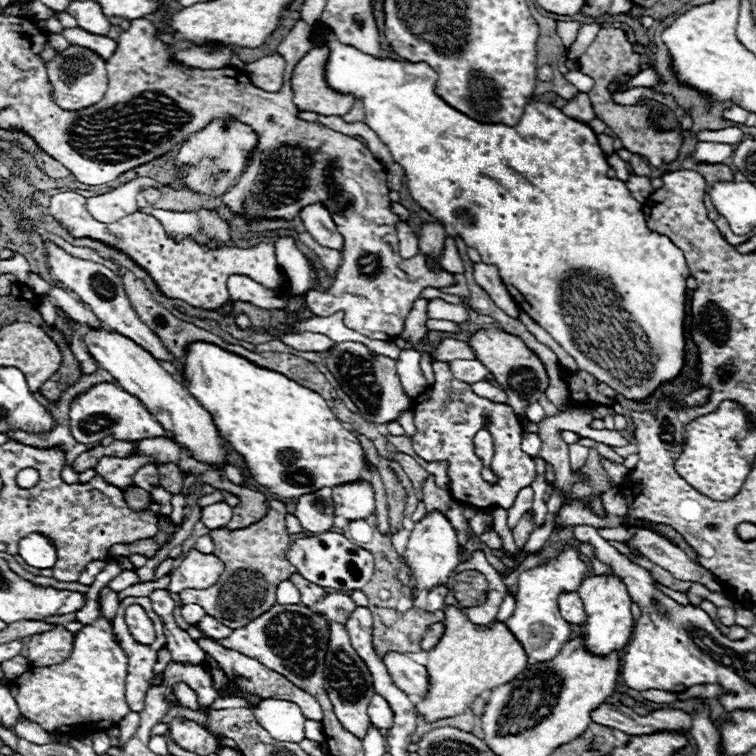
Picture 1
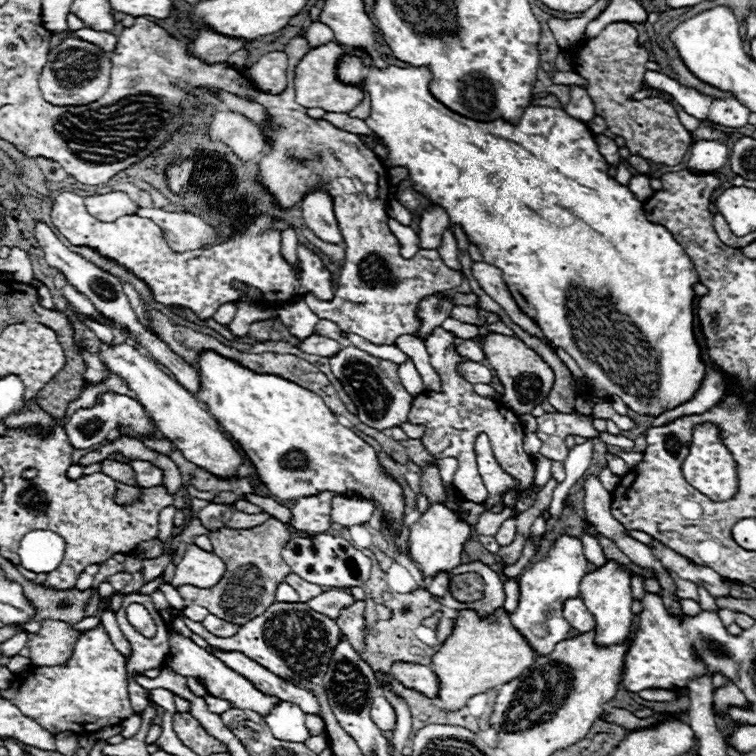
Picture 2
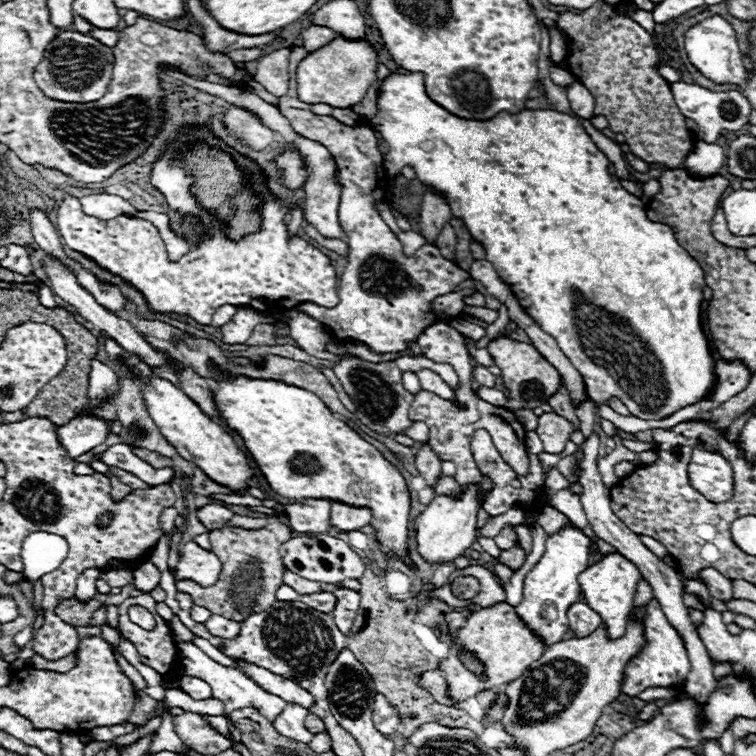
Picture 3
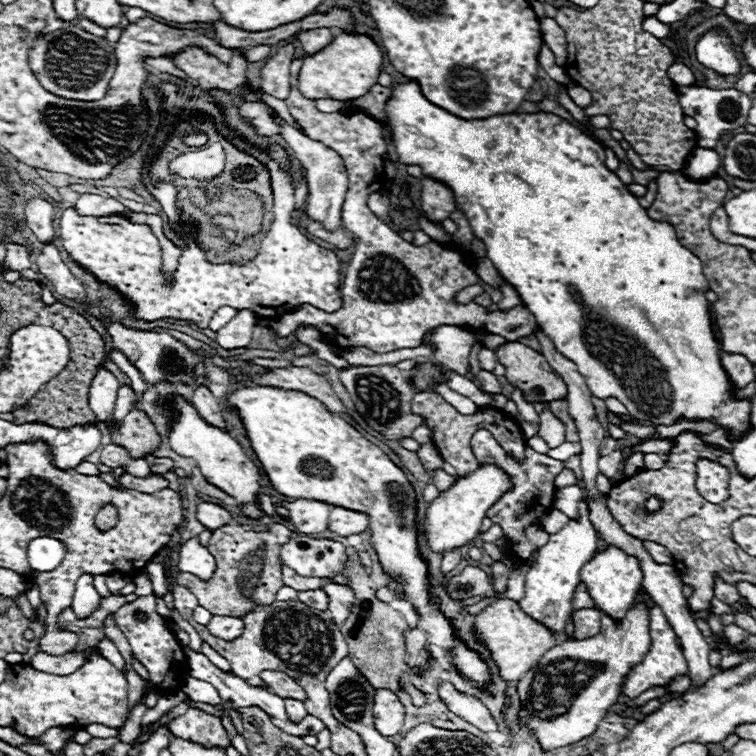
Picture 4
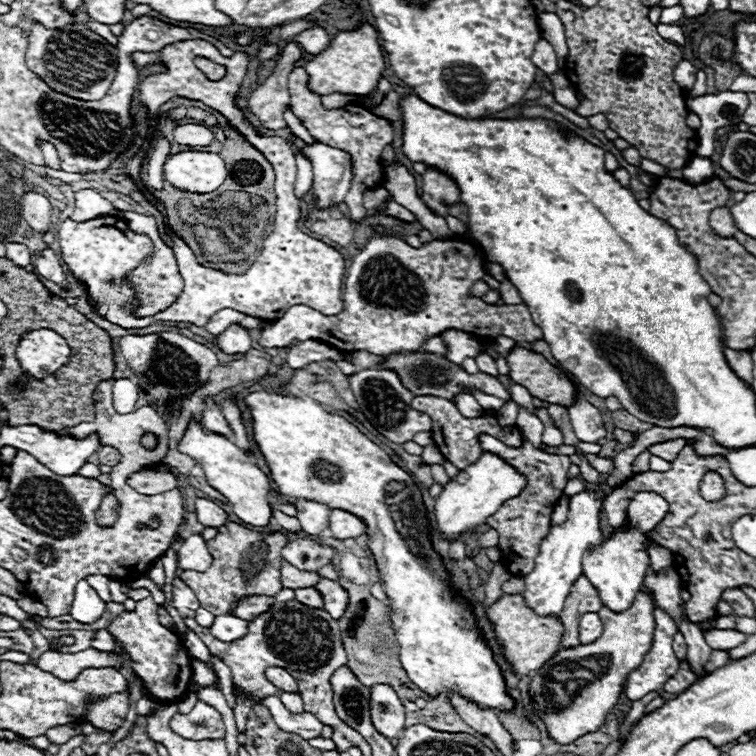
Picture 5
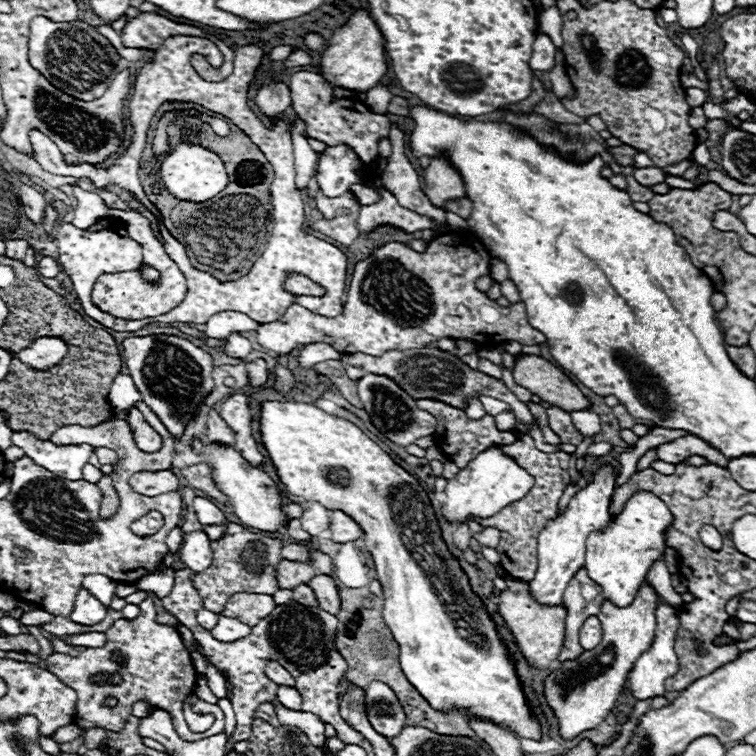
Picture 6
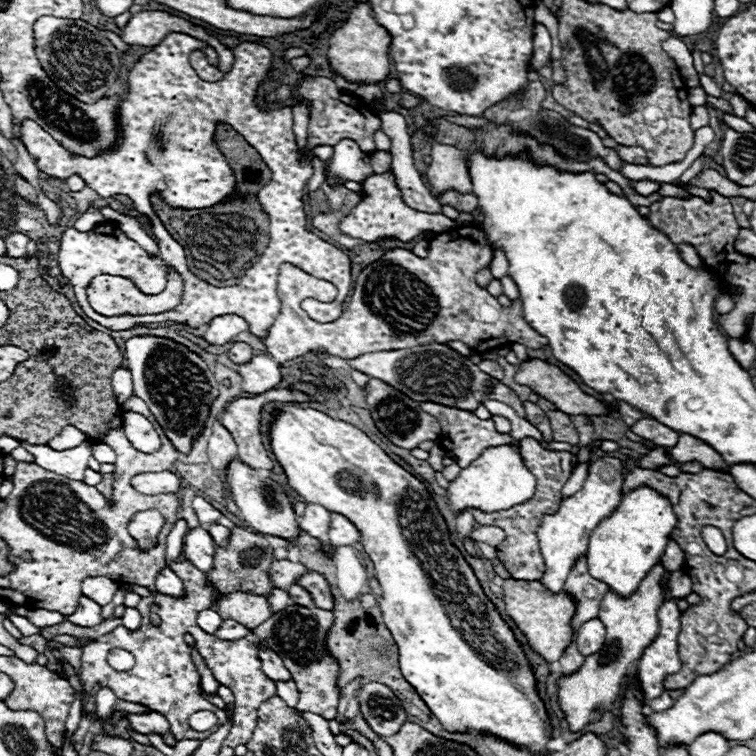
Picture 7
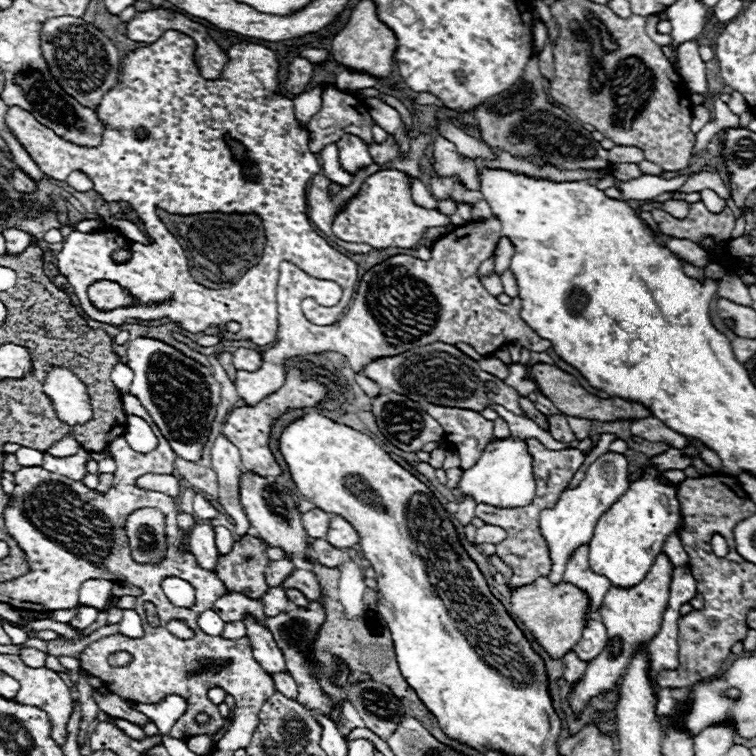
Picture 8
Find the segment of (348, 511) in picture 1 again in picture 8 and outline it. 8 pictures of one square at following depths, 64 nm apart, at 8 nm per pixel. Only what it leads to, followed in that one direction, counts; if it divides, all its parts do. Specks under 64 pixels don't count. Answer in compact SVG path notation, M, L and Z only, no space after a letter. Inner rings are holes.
M332 516L326 540L334 548L352 548L354 544L360 542L360 536L358 536L358 532L354 530L354 526L348 520L344 520L342 516Z

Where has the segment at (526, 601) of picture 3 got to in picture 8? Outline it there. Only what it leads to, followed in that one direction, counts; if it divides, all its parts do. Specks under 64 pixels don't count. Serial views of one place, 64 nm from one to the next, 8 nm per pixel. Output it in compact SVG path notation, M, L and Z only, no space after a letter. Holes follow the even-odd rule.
M606 452L600 458L596 458L588 470L584 480L580 482L578 488L574 490L566 490L562 492L562 496L558 498L558 504L552 510L540 512L540 532L548 544L550 550L550 560L552 560L552 568L548 574L548 580L552 584L562 582L566 564L570 560L570 556L576 552L578 546L590 542L596 520L610 510L610 506L628 490L628 460L622 454L614 454L614 452Z

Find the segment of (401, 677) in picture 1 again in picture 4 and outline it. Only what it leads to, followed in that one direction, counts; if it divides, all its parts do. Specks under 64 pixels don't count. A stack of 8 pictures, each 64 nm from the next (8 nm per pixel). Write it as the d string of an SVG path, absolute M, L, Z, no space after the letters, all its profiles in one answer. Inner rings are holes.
M440 682L438 684L438 696L440 700L444 700L444 704L458 712L458 716L462 718L470 718L470 722L474 726L478 726L480 730L498 730L498 724L496 720L492 718L492 714L488 712L488 708L476 700L474 696L466 696L466 694L460 694L450 682Z

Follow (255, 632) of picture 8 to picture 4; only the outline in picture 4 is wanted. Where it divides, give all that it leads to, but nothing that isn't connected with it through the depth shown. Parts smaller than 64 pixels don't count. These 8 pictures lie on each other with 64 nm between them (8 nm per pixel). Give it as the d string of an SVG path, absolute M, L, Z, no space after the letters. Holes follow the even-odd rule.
M268 670L266 674L260 674L260 678L266 682L266 686L268 686L274 694L278 694L278 696L282 696L282 698L294 698L294 700L302 700L302 702L306 700L304 688L298 686L298 682L296 682L294 678L286 676L286 674L282 674L282 672L272 672L272 670Z

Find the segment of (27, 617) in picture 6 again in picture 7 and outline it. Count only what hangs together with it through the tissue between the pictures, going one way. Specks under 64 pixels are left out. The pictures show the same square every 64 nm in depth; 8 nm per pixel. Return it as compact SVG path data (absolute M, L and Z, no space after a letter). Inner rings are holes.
M28 610L28 620L34 624L34 626L52 626L52 624L58 624L62 620L66 620L66 616L58 614L58 612L50 612L50 610Z

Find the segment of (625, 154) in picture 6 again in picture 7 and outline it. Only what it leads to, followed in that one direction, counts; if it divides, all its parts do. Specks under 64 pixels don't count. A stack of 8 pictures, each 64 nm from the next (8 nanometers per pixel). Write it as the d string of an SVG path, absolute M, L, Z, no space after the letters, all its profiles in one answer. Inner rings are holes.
M530 70L528 80L530 80L528 90L522 92L522 96L512 96L510 100L502 100L502 102L494 104L494 108L486 110L484 116L486 116L490 122L496 122L496 124L500 124L500 122L510 122L514 128L526 130L526 132L530 132L532 136L536 136L538 140L544 140L544 142L554 144L554 146L556 146L562 154L566 154L566 156L572 156L572 158L578 158L578 160L590 160L590 158L594 158L596 154L600 154L600 156L608 162L608 166L614 168L614 170L618 170L618 168L622 168L622 166L626 164L624 160L620 160L618 152L616 152L614 148L606 148L606 146L602 144L602 140L600 140L594 132L584 130L584 128L570 126L568 120L564 120L560 114L550 112L550 110L542 110L542 108L540 108L540 102L542 102L544 96L546 96L544 84L538 80L536 70Z

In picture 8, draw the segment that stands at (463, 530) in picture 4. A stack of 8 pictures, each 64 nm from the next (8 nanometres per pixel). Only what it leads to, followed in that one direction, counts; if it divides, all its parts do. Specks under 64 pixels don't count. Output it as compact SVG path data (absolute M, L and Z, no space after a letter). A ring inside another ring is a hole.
M504 438L500 442L488 444L480 460L470 470L462 472L456 502L460 502L462 496L472 496L476 504L488 504L496 508L530 504L530 500L536 496L536 480L532 474L532 456L526 450L526 442L518 438Z

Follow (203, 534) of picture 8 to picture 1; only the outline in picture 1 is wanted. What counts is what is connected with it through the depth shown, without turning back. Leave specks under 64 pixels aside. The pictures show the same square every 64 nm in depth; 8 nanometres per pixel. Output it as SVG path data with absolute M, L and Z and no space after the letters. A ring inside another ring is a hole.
M192 548L184 556L180 566L170 574L168 592L180 594L186 588L194 590L210 588L212 584L218 582L222 572L224 572L222 560L218 560L214 554L202 554L196 548Z

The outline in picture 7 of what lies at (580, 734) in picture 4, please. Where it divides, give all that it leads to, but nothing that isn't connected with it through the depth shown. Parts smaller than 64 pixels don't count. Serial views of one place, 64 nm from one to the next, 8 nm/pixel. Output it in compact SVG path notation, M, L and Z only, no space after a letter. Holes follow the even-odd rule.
M658 562L652 568L652 572L642 580L642 584L638 586L638 592L634 592L630 600L622 600L614 596L614 592L606 592L606 596L602 598L600 612L598 612L598 618L602 620L606 628L606 640L602 650L598 654L586 656L584 664L574 674L560 676L556 680L558 704L564 712L570 732L578 732L584 726L598 722L602 718L602 714L618 698L626 676L632 672L632 668L640 660L646 646L650 646L652 640L656 638L656 632L658 632L656 612L660 604L664 602L662 588L660 588L662 578L668 578L668 572L664 570L662 562Z

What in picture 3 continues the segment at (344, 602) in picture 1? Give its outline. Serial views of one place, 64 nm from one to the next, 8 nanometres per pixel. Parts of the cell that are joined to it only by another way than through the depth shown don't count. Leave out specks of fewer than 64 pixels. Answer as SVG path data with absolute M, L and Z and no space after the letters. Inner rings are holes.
M318 592L314 596L302 596L300 598L304 604L308 604L310 608L314 610L320 610L320 612L326 612L330 614L338 602L338 598L332 594L332 592Z

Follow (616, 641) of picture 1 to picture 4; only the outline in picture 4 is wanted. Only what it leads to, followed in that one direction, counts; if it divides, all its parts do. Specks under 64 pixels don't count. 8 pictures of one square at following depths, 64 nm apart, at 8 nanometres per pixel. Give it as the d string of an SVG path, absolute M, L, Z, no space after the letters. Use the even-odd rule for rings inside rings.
M608 546L606 550L598 552L588 564L582 566L580 580L586 584L588 594L592 596L598 610L608 614L612 620L622 620L626 612L636 604L638 590L642 584L642 570L638 566L638 560L626 556L620 548Z

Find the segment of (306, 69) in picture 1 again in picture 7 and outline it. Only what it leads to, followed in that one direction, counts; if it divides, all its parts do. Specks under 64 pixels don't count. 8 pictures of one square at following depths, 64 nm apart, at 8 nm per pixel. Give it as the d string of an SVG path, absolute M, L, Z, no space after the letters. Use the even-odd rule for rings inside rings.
M360 4L350 12L348 22L330 36L328 44L330 68L334 70L336 76L346 78L348 82L376 84L380 80L386 80L390 72L388 44L390 44L390 34L374 20L372 8L368 4Z

